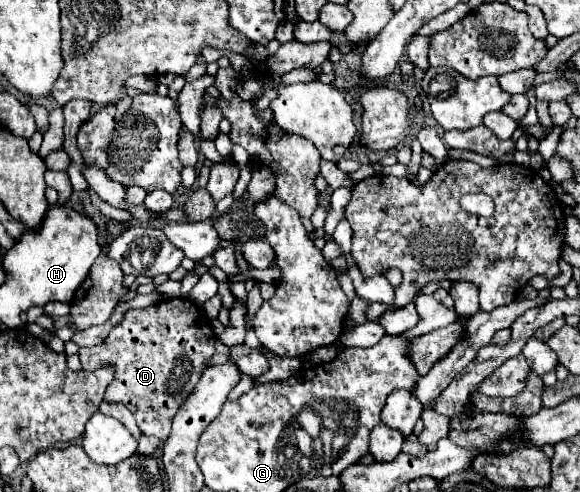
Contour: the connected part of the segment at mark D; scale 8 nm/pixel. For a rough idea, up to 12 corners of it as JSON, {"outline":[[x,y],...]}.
{"outline":[[198,304],[128,310],[86,372],[112,366],[104,400],[166,442],[216,354]]}

